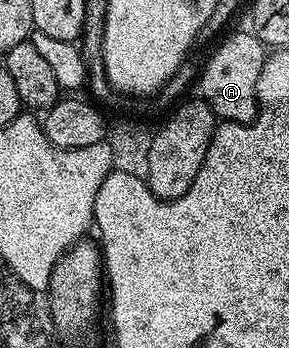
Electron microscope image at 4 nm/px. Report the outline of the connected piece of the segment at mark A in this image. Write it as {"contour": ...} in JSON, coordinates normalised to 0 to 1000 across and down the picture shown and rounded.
{"contour":[[[824,92],[799,98],[730,155],[730,170],[699,181],[682,227],[682,270],[737,310],[747,342],[775,351],[875,351],[896,330],[896,279],[889,276],[889,230],[903,230],[903,195],[931,164],[927,135],[882,98]]]}

